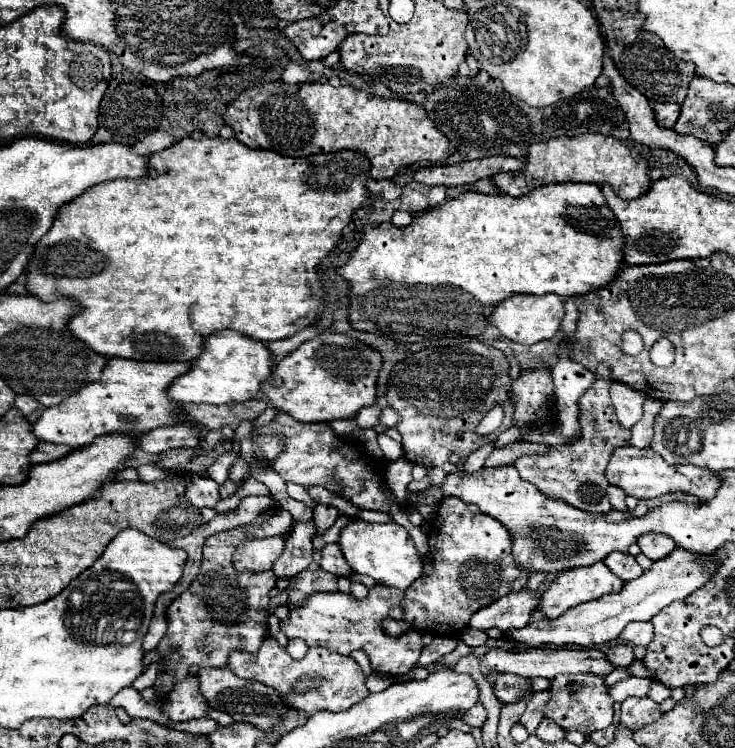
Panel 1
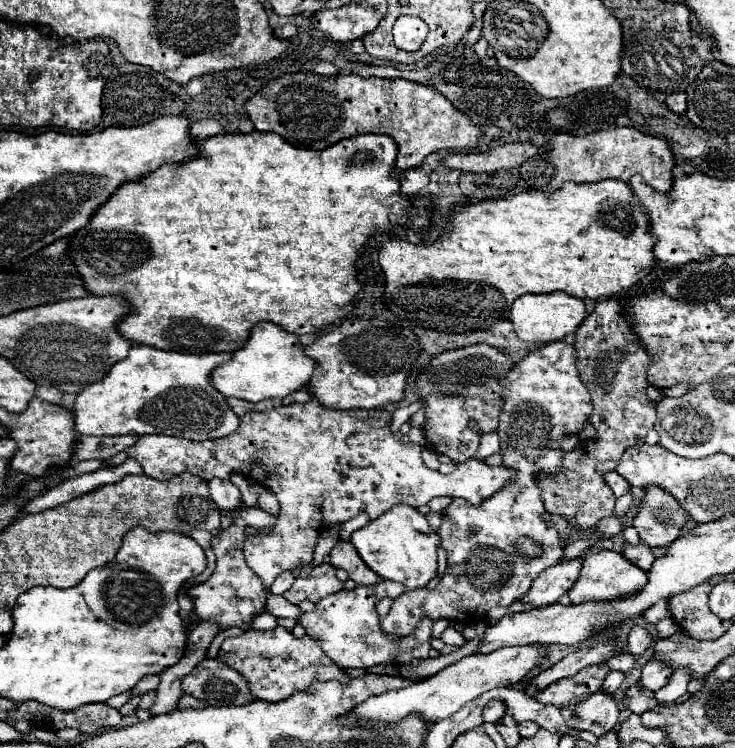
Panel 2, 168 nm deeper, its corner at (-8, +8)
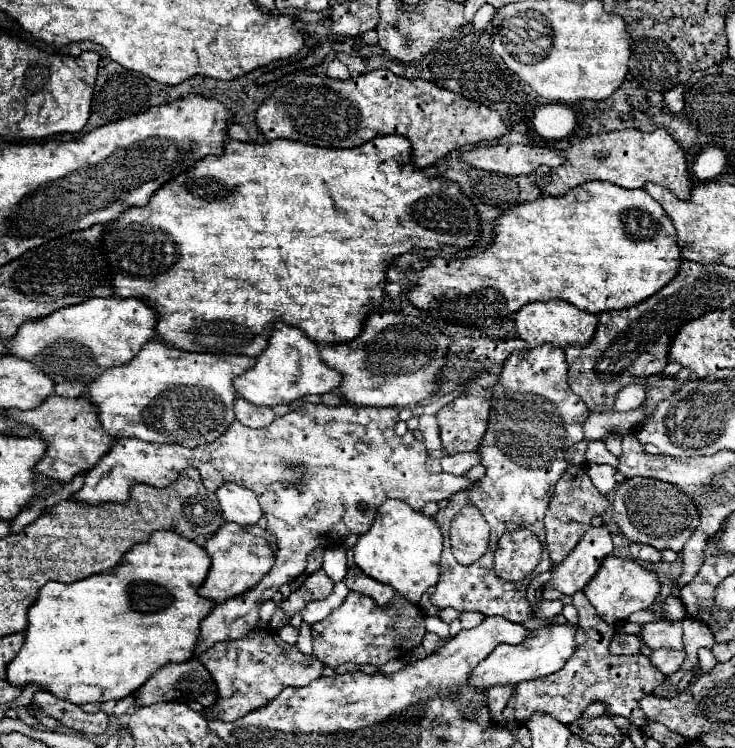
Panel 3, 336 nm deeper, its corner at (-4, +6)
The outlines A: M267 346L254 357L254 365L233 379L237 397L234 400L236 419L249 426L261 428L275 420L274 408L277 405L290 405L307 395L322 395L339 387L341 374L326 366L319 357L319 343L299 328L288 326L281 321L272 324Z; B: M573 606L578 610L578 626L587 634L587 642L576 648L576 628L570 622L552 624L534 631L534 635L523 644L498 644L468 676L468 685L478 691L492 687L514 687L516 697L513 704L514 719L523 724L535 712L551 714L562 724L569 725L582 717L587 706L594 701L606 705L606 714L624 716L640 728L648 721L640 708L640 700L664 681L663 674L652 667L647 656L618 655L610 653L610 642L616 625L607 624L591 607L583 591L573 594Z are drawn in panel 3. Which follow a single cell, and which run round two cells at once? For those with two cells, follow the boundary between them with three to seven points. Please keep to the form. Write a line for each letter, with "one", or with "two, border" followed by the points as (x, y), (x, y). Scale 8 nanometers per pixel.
A: two, border (237, 397), (242, 397), (252, 404), (271, 406), (273, 408)
B: two, border (576, 648), (557, 671), (529, 679), (526, 682), (520, 683), (515, 688)

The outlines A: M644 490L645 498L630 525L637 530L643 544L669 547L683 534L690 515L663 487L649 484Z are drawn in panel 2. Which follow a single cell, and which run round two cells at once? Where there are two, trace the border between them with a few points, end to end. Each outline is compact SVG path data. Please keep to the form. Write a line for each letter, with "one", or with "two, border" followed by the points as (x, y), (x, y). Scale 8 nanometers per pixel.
A: one

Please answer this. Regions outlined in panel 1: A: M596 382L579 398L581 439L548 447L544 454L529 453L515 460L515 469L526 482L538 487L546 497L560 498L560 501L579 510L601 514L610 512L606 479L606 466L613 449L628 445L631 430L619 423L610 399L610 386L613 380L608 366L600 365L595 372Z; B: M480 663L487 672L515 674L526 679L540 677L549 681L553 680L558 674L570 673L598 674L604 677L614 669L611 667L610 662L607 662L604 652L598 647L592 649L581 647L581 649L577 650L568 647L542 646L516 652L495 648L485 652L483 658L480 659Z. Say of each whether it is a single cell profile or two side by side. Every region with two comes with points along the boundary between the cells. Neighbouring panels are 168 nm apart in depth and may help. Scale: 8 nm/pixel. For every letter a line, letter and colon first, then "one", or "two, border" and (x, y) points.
A: one
B: one

